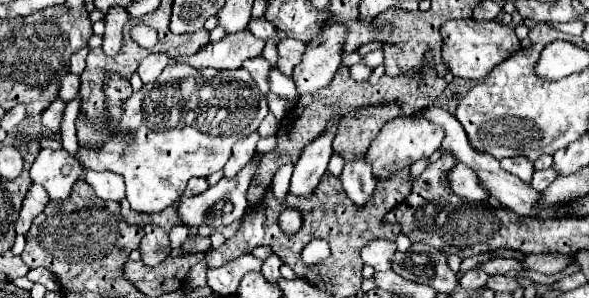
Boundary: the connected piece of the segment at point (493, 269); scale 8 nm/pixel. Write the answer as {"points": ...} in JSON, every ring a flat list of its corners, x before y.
{"points":[[491,259,487,263,481,265,481,269,485,269,485,273,489,275,505,275,505,273,511,273,511,271,523,271,523,263,517,261,517,259]]}

